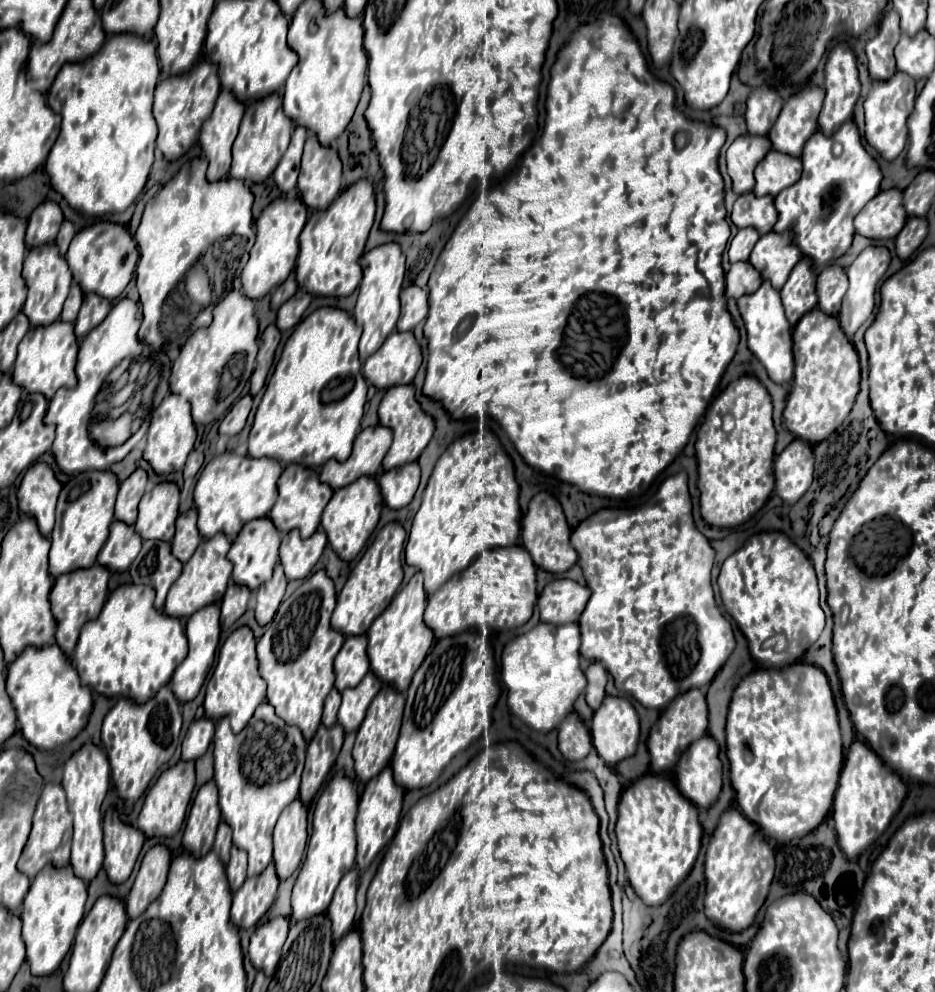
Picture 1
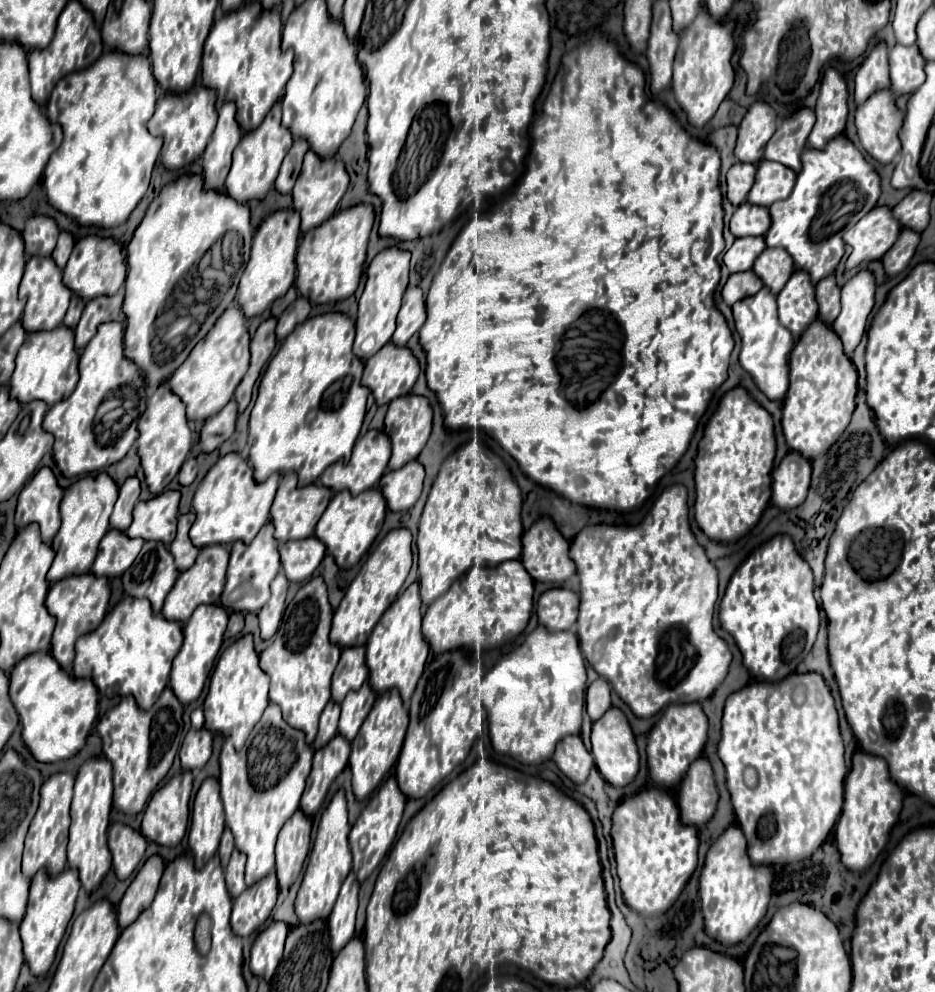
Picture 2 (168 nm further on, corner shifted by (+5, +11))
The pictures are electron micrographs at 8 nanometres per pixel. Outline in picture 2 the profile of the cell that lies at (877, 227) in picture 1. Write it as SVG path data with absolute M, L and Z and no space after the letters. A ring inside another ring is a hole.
M875 207L861 221L857 221L853 227L847 225L843 229L843 239L851 247L851 255L847 257L847 271L845 271L845 275L847 277L855 275L857 271L867 269L869 263L883 259L883 255L891 249L891 245L895 245L899 233L901 233L901 225L899 225L899 221L895 221L893 213L887 207Z

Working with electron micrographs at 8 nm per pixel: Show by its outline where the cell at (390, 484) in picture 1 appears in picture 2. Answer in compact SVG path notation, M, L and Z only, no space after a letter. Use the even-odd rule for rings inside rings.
M411 461L403 469L385 473L377 487L387 499L387 507L391 511L409 511L421 497L423 479L423 465L419 461Z

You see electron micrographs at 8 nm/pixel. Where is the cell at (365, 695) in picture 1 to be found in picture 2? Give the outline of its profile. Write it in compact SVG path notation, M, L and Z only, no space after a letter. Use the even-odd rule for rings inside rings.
M365 681L359 691L351 691L345 701L341 703L341 719L339 719L339 735L347 741L355 739L355 733L363 725L367 713L371 711L371 705L375 703L375 691Z

